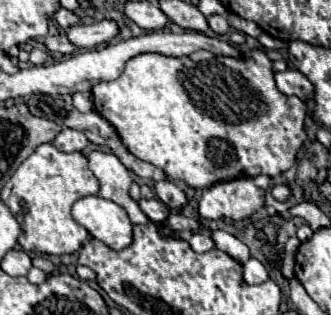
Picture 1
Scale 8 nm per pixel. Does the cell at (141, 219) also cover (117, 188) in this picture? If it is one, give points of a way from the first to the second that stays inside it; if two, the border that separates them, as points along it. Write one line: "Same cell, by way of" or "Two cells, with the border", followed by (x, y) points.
Same cell, by way of (129, 204)

